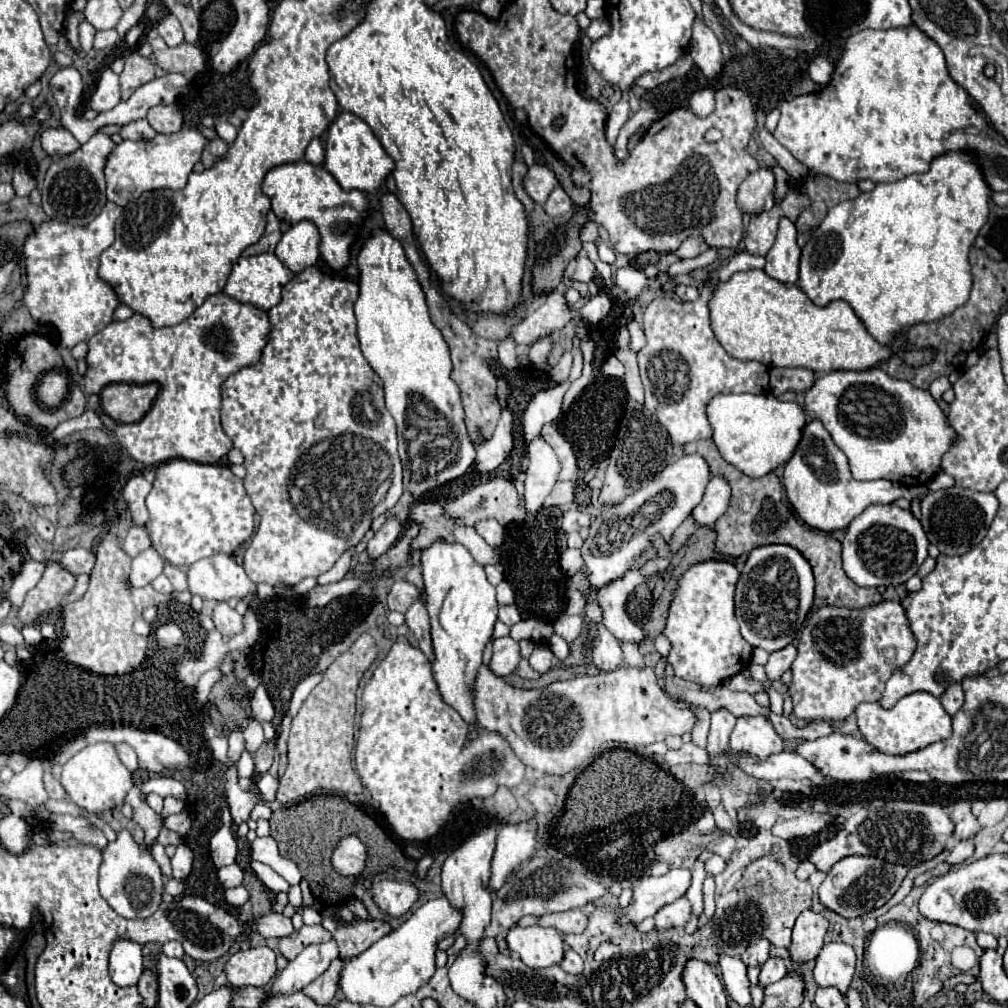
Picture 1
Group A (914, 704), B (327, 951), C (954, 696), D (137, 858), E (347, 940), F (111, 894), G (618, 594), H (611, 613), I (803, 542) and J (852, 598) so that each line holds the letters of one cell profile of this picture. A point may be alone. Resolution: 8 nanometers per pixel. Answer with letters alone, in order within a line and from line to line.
A
B
C
D F
E
G H
I J

